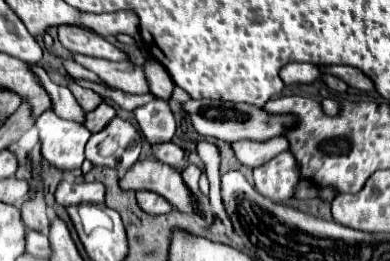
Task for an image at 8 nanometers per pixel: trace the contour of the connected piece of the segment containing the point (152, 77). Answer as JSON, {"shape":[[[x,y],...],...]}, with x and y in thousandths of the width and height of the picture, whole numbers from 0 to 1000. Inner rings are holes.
{"shape":[[[390,234],[390,241],[374,249],[374,303],[385,318],[385,349],[400,372],[410,372],[410,379],[436,372],[436,356],[446,341],[446,318],[441,318],[441,295],[431,287],[431,272],[410,241]]]}

